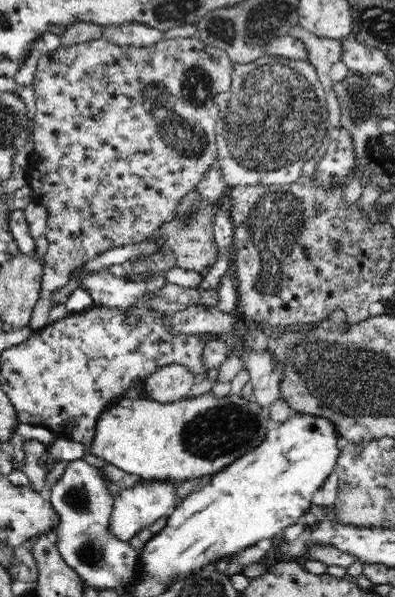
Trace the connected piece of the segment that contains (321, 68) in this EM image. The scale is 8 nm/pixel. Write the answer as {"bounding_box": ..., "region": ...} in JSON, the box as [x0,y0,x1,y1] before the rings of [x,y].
{"bounding_box":[289,25,343,73],"region":[[[300,25],[293,26],[289,34],[306,45],[309,56],[307,62],[316,68],[316,72],[328,73],[332,66],[342,62],[343,46],[340,40],[316,37]]]}

